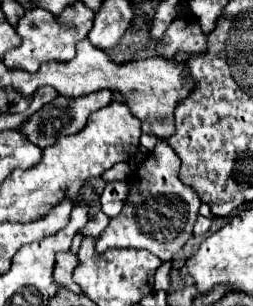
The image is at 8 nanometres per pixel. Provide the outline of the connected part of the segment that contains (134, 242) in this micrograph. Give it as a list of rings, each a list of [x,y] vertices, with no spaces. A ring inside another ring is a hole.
[[[159,140],[157,146],[153,148],[153,152],[149,152],[143,158],[143,162],[131,172],[131,176],[127,180],[129,198],[125,200],[121,214],[117,218],[111,218],[109,226],[97,238],[97,242],[95,242],[97,252],[105,252],[109,248],[145,248],[151,254],[155,254],[157,258],[161,258],[161,262],[169,262],[173,258],[173,254],[185,246],[185,242],[193,236],[193,226],[199,216],[201,200],[195,196],[193,188],[185,186],[179,180],[179,166],[181,166],[181,162],[179,162],[175,150],[167,144],[167,140]]]

